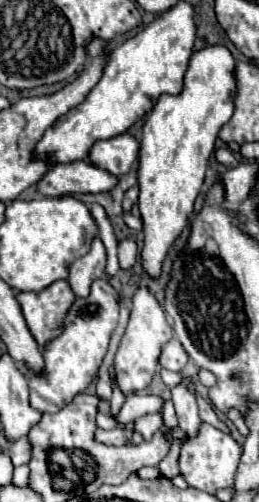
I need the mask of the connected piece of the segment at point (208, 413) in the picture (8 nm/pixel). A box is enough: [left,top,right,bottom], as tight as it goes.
[197,394,231,434]

